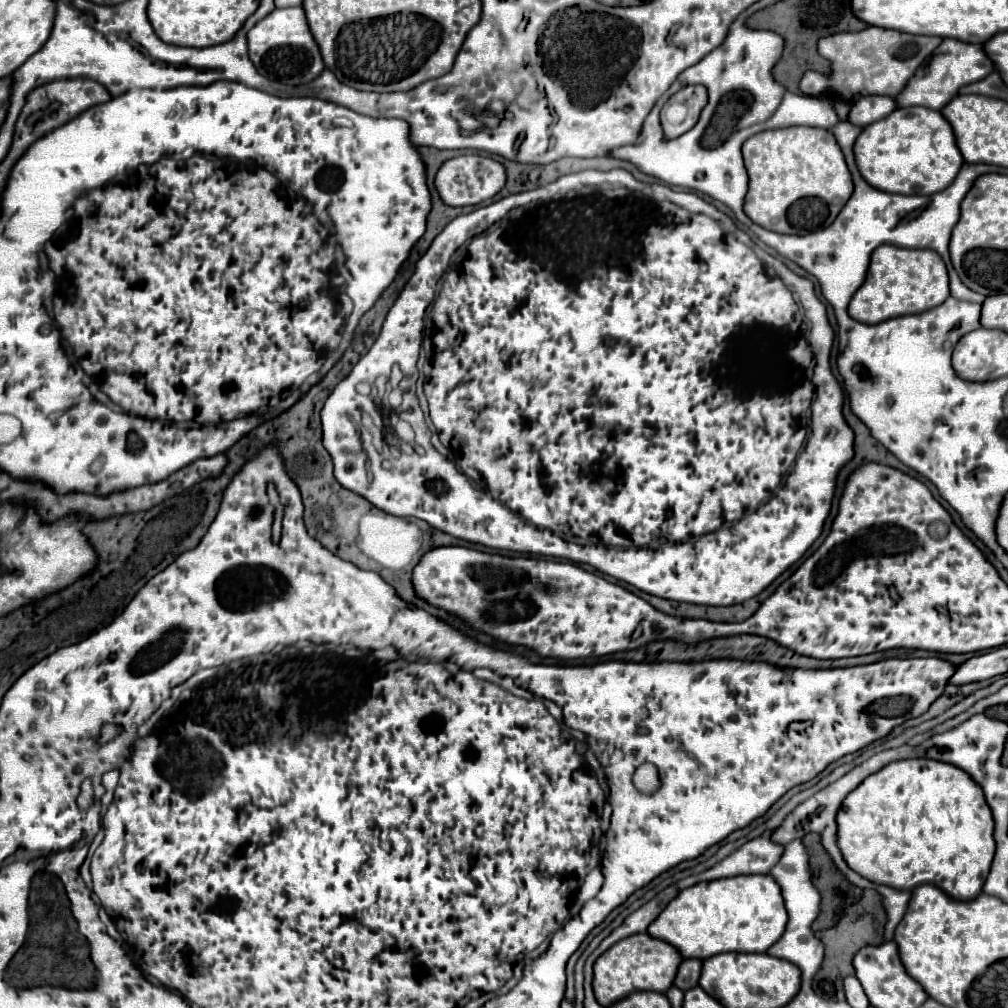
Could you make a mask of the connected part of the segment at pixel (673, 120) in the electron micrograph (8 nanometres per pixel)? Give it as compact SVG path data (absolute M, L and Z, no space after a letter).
M684 86L664 104L660 112L664 134L668 138L676 138L688 132L698 122L704 104L706 104L704 86Z

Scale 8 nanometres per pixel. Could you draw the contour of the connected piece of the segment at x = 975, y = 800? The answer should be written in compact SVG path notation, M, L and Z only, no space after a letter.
M910 758L910 760L898 760L892 762L890 766L884 766L880 772L870 774L870 778L866 778L862 782L862 786L858 786L858 790L852 790L846 798L846 802L842 804L840 812L838 812L838 846L846 858L846 864L862 874L864 878L870 878L876 884L886 884L886 886L894 886L894 888L904 888L904 890L912 890L920 884L934 884L942 890L946 890L946 894L950 894L954 900L972 900L982 892L982 884L986 880L986 874L990 870L992 858L994 858L994 850L996 850L996 842L994 842L994 818L990 812L990 806L986 804L984 792L982 788L960 768L946 764L946 762L938 762L938 760L930 760L930 758Z

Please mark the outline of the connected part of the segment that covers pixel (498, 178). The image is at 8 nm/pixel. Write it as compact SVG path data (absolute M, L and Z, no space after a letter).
M462 154L456 158L446 160L440 170L436 172L434 178L434 186L442 198L444 204L448 206L474 206L480 204L488 198L492 198L494 194L500 192L500 188L506 182L506 174L504 174L504 166L492 158L486 156L478 156L478 154Z

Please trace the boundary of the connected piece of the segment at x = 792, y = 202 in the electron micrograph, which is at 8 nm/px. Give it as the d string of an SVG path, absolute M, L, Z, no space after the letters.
M788 92L774 116L762 124L786 122L792 126L764 130L744 142L742 156L750 176L744 210L762 228L780 234L806 234L826 228L852 196L852 176L832 128L810 127L818 126L820 118L836 120L830 102Z

